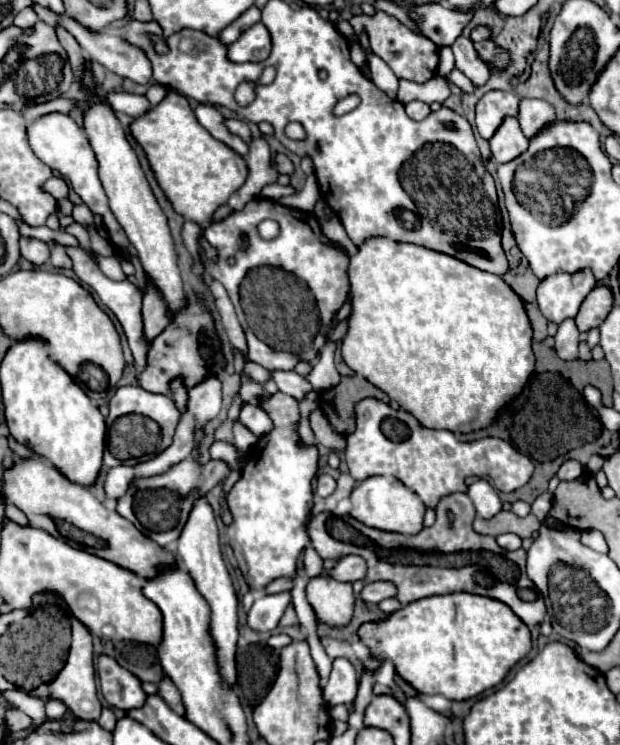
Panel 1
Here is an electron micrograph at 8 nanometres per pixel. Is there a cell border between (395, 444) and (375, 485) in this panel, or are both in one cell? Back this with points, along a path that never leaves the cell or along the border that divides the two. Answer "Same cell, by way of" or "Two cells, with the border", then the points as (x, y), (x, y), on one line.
Two cells, with the border (360, 483), (366, 480), (366, 478), (370, 478), (370, 476), (394, 476), (394, 478), (400, 480), (410, 490), (416, 492), (427, 508)

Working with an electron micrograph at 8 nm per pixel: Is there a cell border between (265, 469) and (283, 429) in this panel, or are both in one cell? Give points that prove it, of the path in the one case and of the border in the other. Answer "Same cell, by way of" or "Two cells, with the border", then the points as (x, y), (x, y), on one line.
Same cell, by way of (270, 449)

